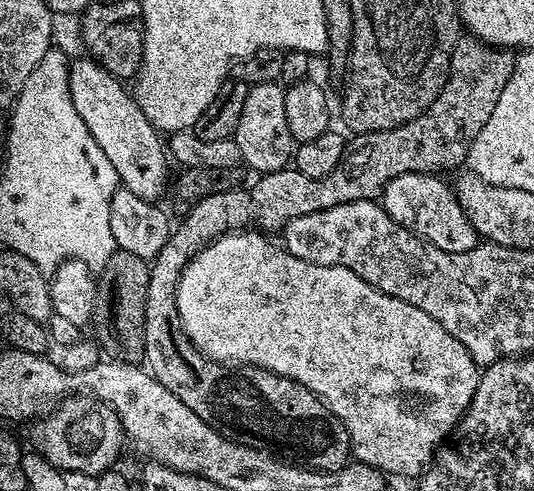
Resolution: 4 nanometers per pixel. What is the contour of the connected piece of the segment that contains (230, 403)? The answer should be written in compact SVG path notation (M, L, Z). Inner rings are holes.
M461 34L460 40L454 45L454 53L450 57L450 73L446 85L430 106L421 115L414 117L414 121L406 121L406 125L398 125L389 131L356 135L353 143L351 140L347 144L342 161L338 161L334 173L315 179L306 177L306 173L298 173L294 169L269 171L261 174L257 178L260 180L249 191L237 189L226 193L214 193L206 197L206 201L198 201L198 205L194 205L194 209L190 209L190 213L179 220L181 228L176 226L171 228L166 245L162 245L162 249L150 263L149 289L144 305L143 337L143 362L148 372L158 383L166 385L166 389L170 389L170 393L174 393L178 401L194 409L194 413L198 413L202 421L206 421L212 428L230 439L251 447L279 449L281 452L293 451L297 455L293 455L297 460L303 461L307 466L318 471L337 471L345 467L352 455L352 442L346 425L342 425L342 421L333 411L322 410L321 401L313 391L306 390L293 379L287 379L261 367L221 365L215 361L209 361L188 340L183 327L180 326L180 314L176 311L176 283L180 280L180 275L184 272L187 263L218 235L239 231L247 228L249 224L268 233L279 232L291 216L333 208L334 205L345 204L355 199L376 199L383 196L386 184L399 175L415 171L444 173L447 167L463 164L468 158L468 151L472 148L473 141L478 137L478 133L482 133L482 125L490 121L490 113L494 113L494 105L498 105L498 97L502 97L502 89L506 89L506 81L510 81L515 68L516 55L509 48L492 47L477 39L475 35ZM308 418L312 418L312 423L304 420ZM323 427L325 433L328 434L324 439L324 452L315 451L310 444L304 442Z

